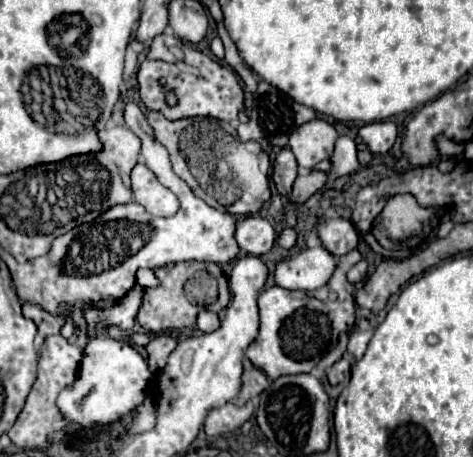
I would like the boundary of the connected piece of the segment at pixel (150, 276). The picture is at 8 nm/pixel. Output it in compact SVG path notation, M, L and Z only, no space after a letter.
M139 269L136 273L136 283L147 289L147 287L157 285L157 277L155 277L155 273L151 269Z

